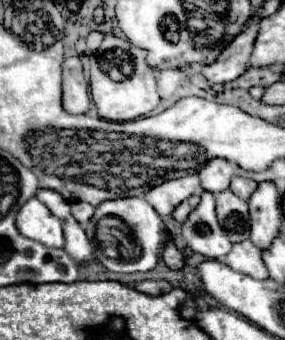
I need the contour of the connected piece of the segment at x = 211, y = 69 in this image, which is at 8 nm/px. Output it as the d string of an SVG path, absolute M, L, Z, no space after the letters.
M253 19L247 31L235 35L235 39L219 53L219 57L211 65L201 67L201 75L211 83L227 83L237 79L249 67L249 57L255 45L257 27L259 19Z

